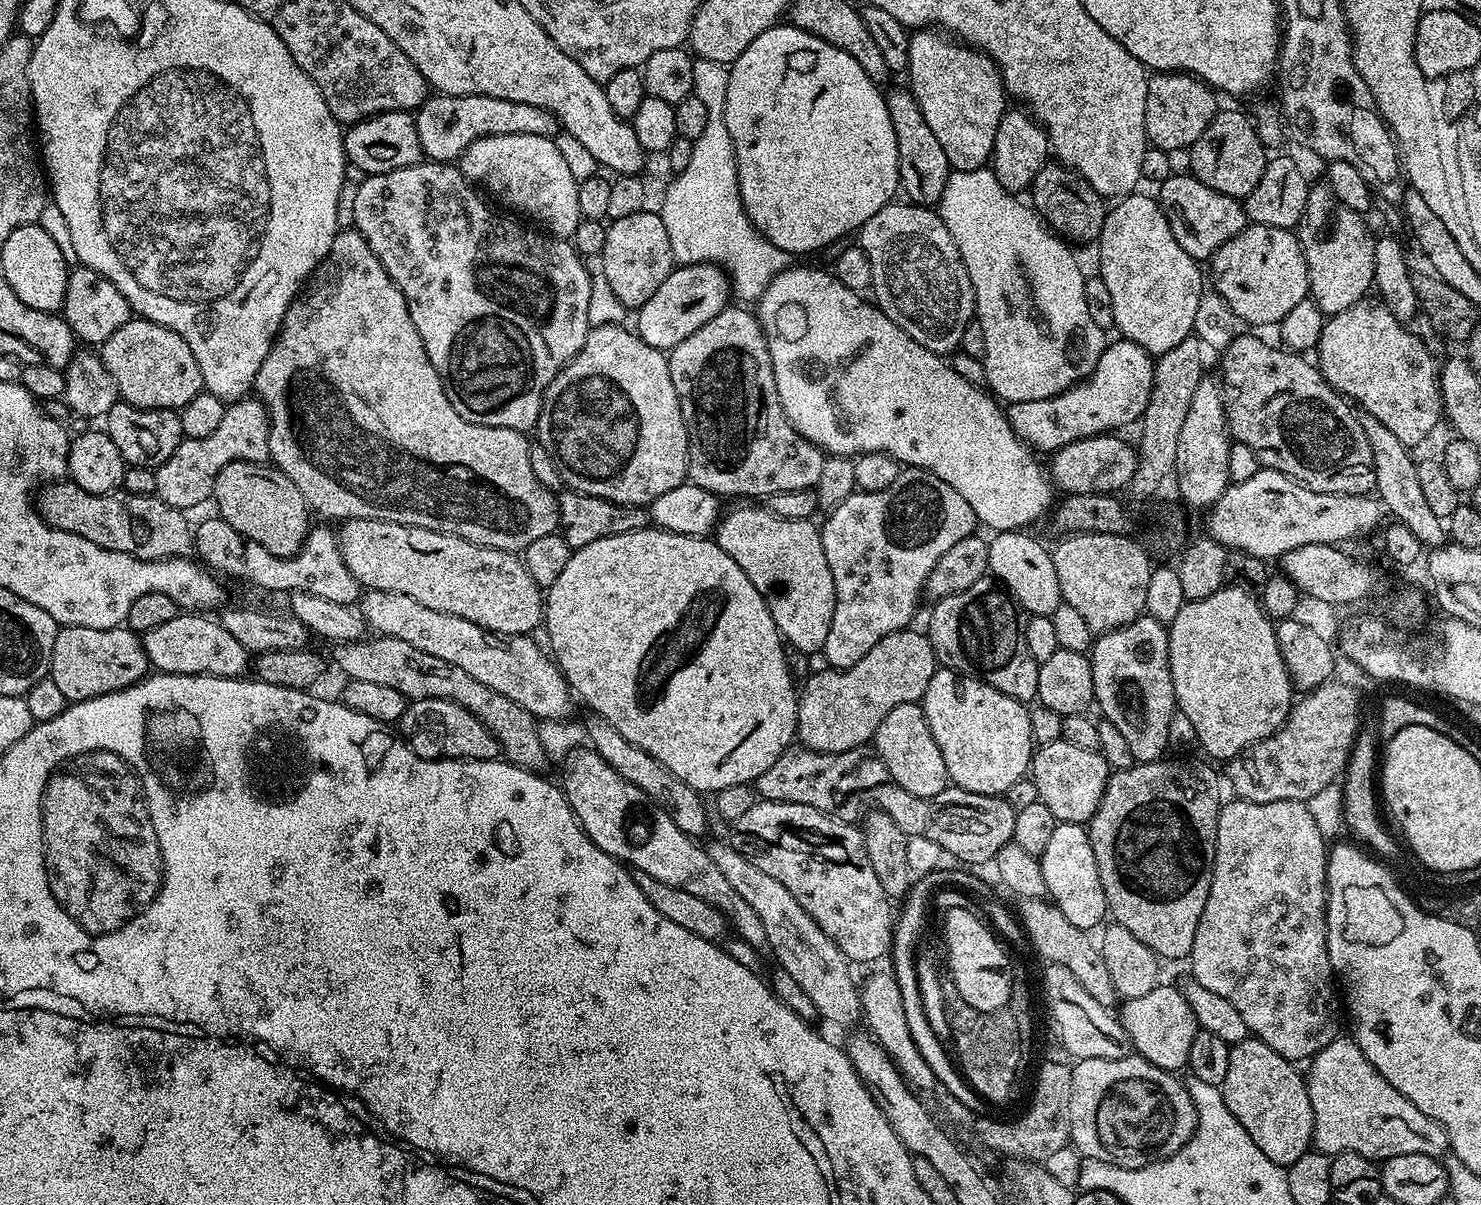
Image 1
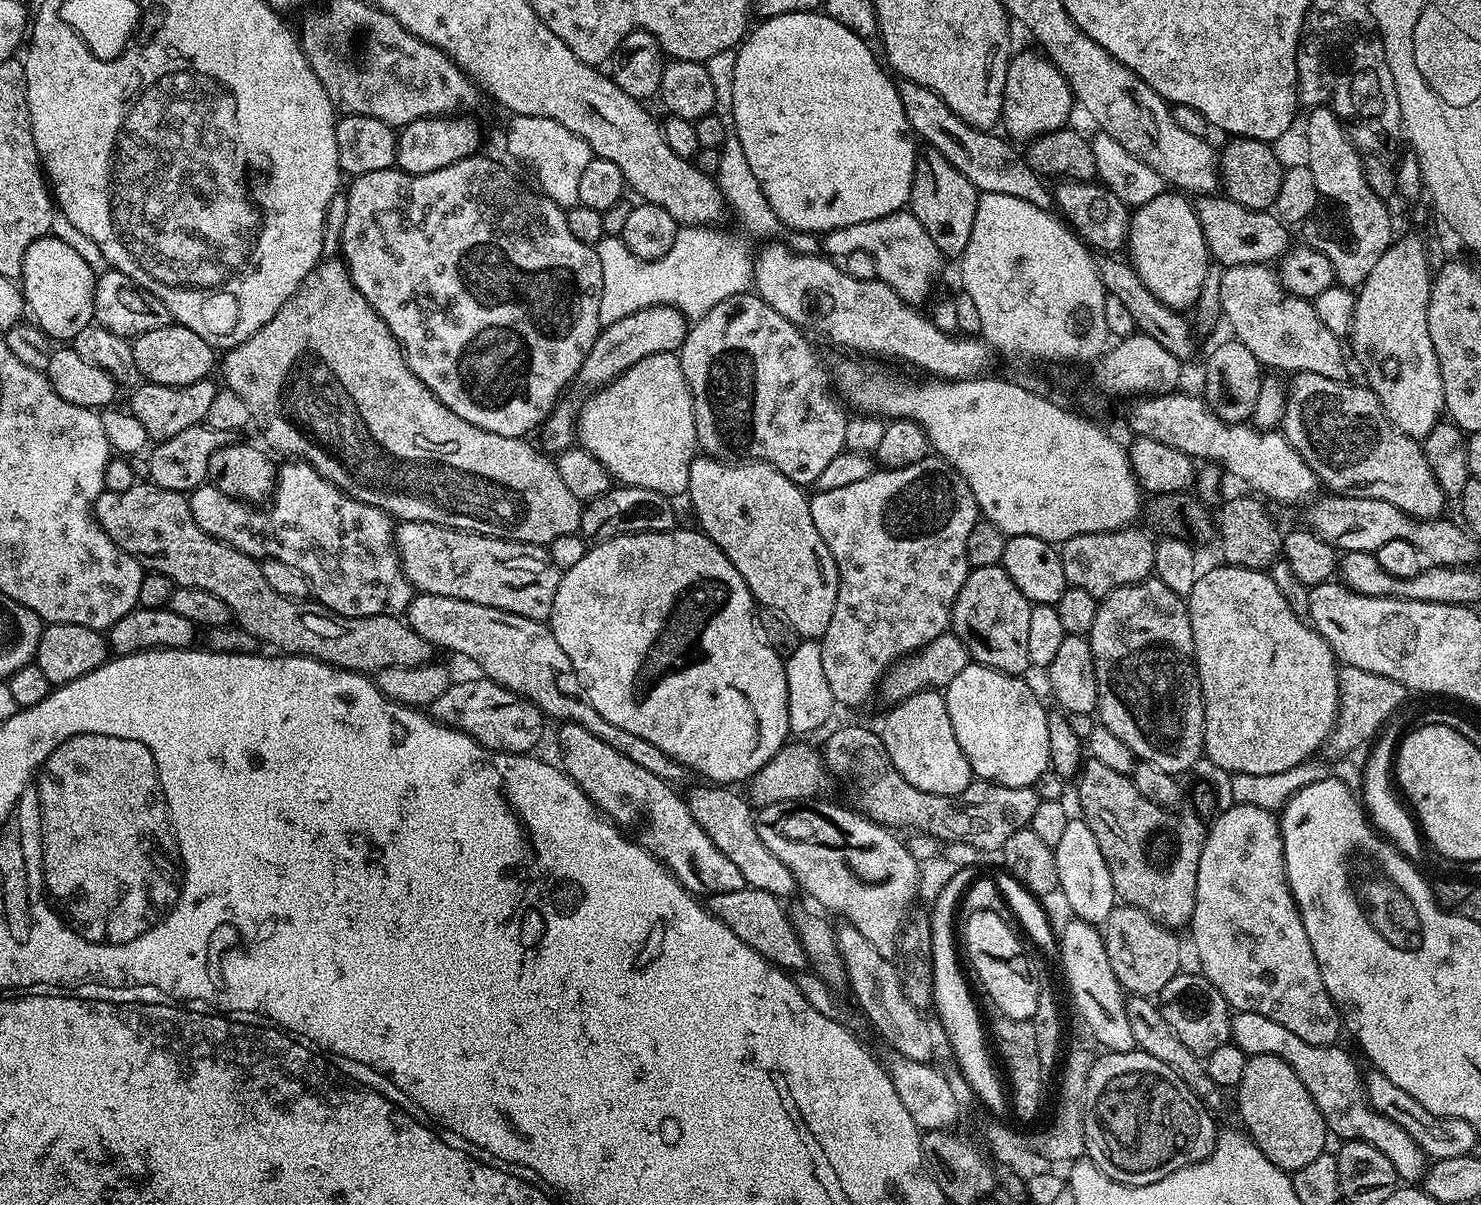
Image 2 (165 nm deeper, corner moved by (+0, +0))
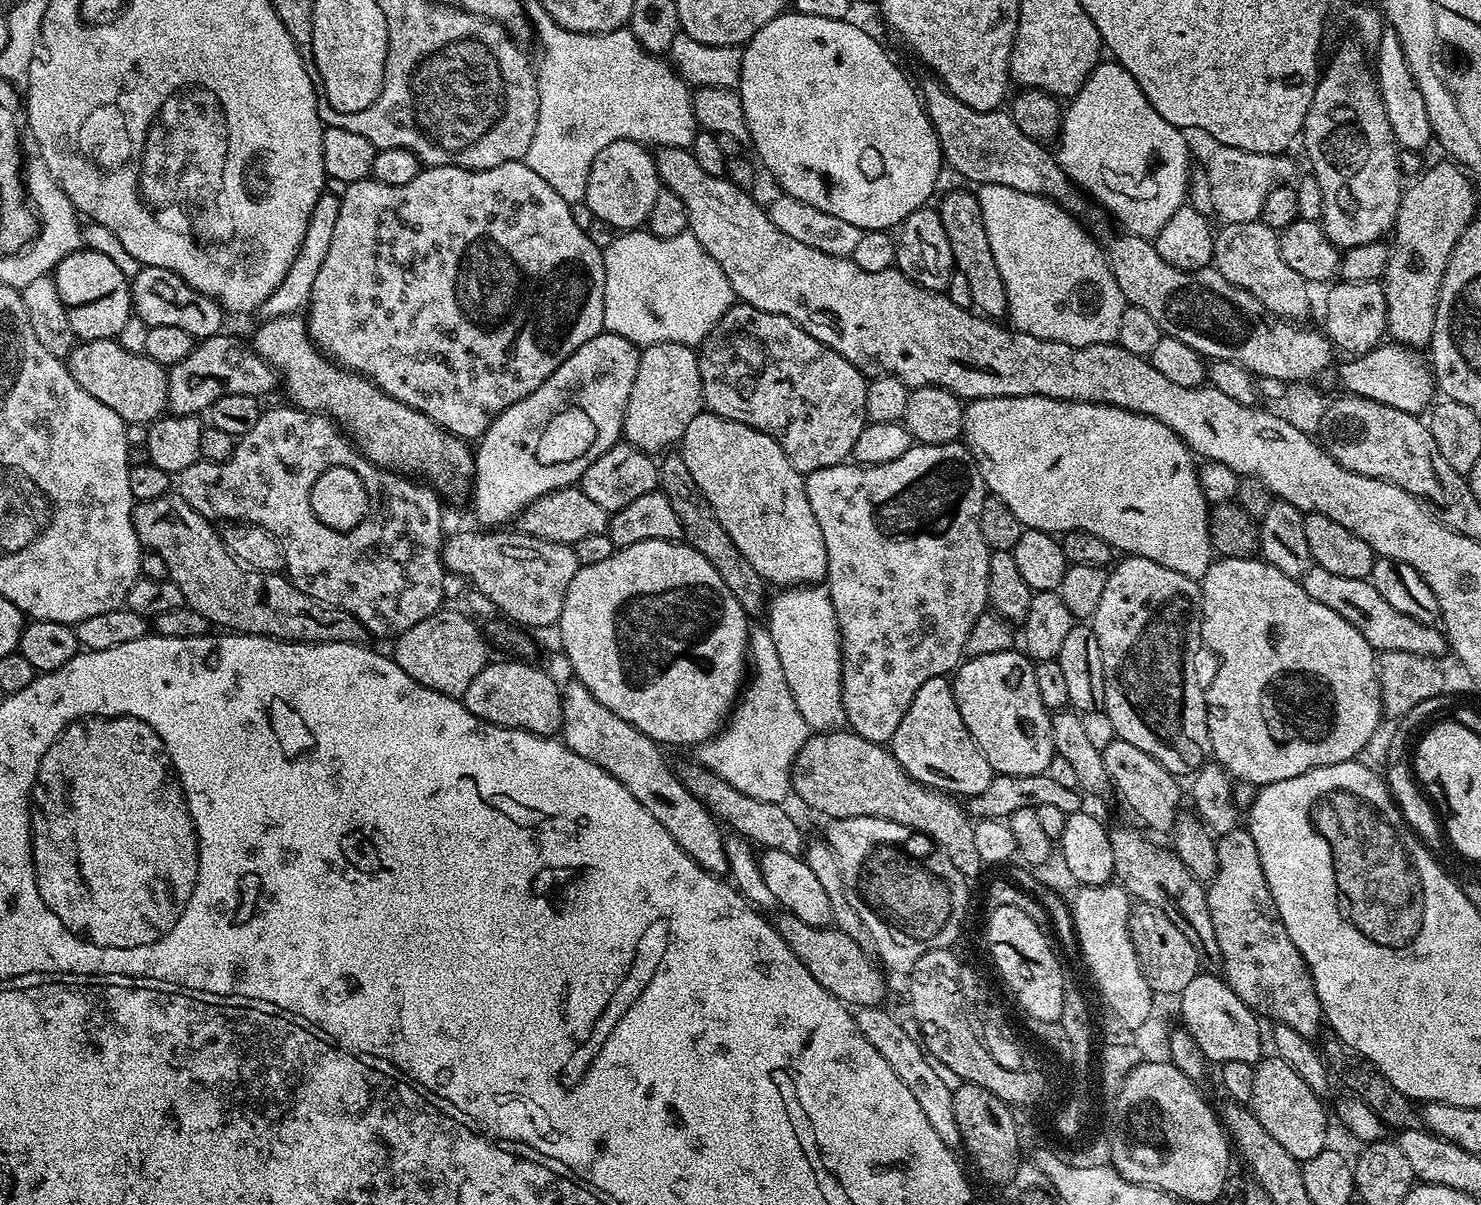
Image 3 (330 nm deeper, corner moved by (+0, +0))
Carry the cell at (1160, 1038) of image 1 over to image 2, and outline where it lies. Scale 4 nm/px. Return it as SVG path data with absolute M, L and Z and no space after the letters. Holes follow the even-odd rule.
M1181 970L1177 976L1170 978L1158 994L1158 1007L1166 1022L1170 1022L1170 1030L1174 1030L1174 1034L1178 1034L1178 1038L1182 1038L1196 1056L1206 1058L1218 1050L1220 1044L1231 1041L1233 1009L1204 975L1193 972Z

